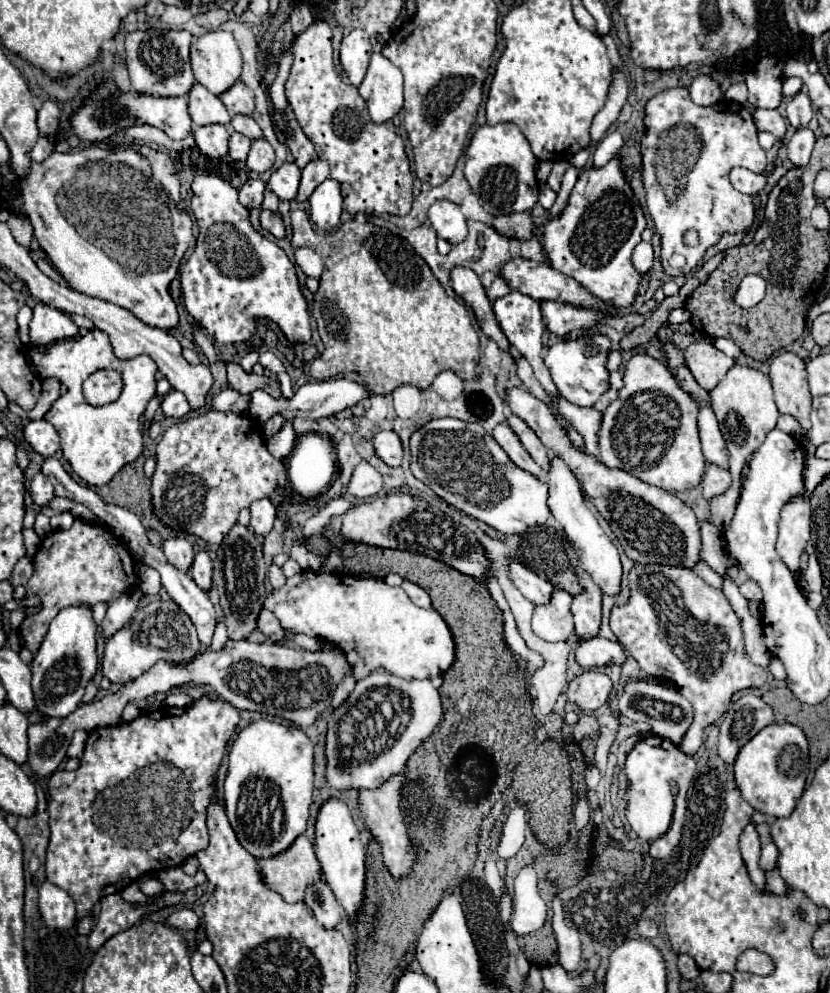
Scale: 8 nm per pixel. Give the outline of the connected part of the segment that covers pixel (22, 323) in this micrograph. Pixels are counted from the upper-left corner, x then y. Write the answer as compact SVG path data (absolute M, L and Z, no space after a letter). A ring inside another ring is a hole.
M24 306L20 312L18 312L18 334L20 334L20 340L30 346L30 336L28 336L28 324L32 320L32 308L30 306Z

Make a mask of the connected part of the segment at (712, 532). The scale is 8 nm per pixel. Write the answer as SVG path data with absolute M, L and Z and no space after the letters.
M702 522L700 526L700 532L702 532L702 542L704 542L704 562L716 570L716 572L724 572L724 568L728 566L728 556L726 556L726 546L724 546L724 540L722 540L722 532L710 524L710 522Z

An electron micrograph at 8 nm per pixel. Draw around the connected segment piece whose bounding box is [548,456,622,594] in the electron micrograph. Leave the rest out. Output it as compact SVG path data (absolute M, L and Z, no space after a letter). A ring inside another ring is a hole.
M554 456L550 460L550 470L548 470L548 508L550 508L552 516L564 528L566 536L570 538L570 542L574 546L574 552L578 554L580 568L590 574L590 578L594 580L596 586L602 588L602 592L616 594L618 588L620 588L620 580L622 580L622 564L620 564L618 550L610 542L610 538L602 532L602 528L596 522L594 514L588 510L586 500L580 494L580 486L578 486L578 480L576 480L574 472L566 466L566 462L560 456Z

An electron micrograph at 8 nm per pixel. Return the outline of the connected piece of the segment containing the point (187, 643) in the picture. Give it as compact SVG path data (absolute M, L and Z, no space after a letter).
M152 600L136 610L134 624L130 628L122 628L110 636L102 658L102 674L114 684L126 684L150 670L156 660L186 662L198 652L200 640L196 636L196 628L192 620L178 608L178 604L174 600Z

